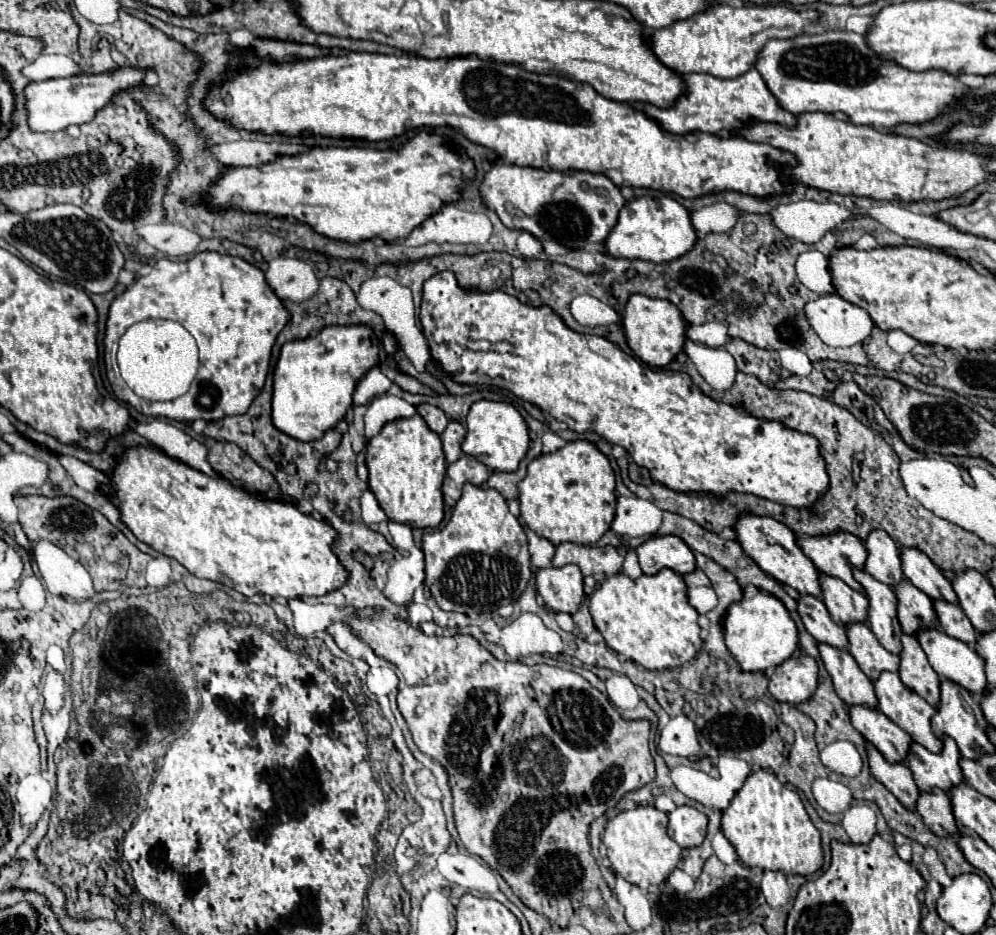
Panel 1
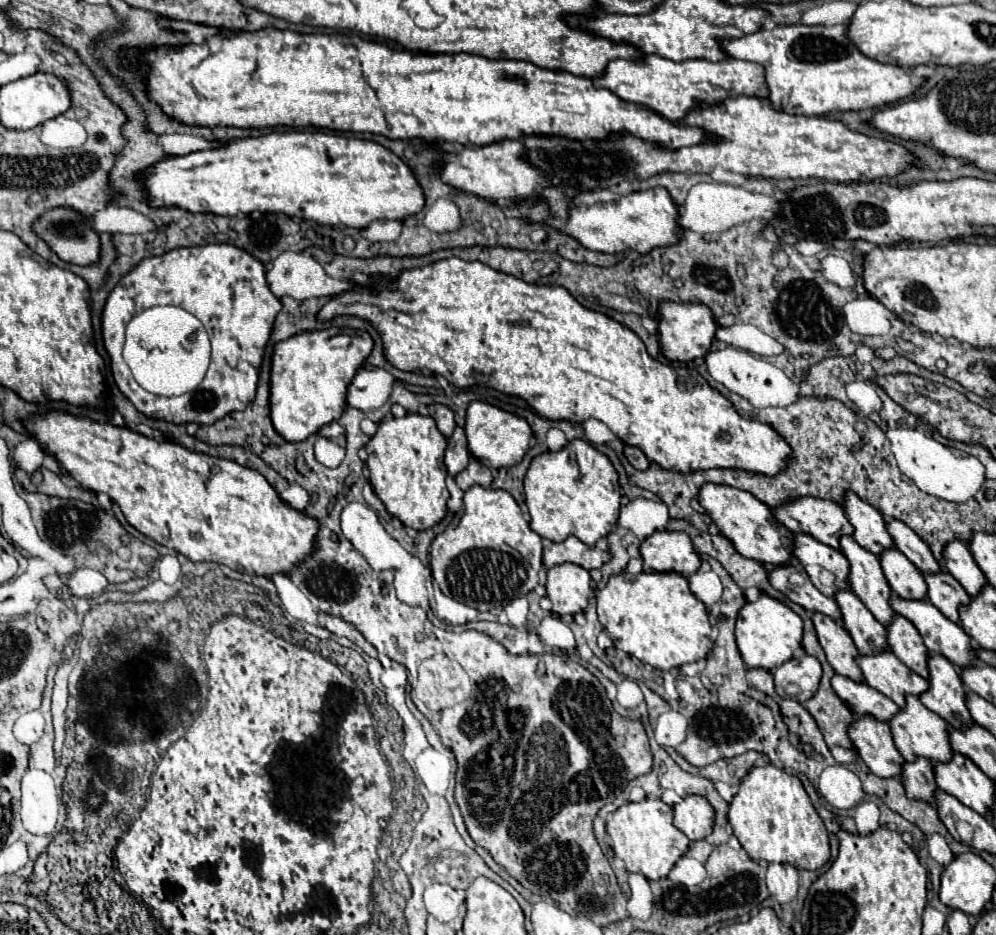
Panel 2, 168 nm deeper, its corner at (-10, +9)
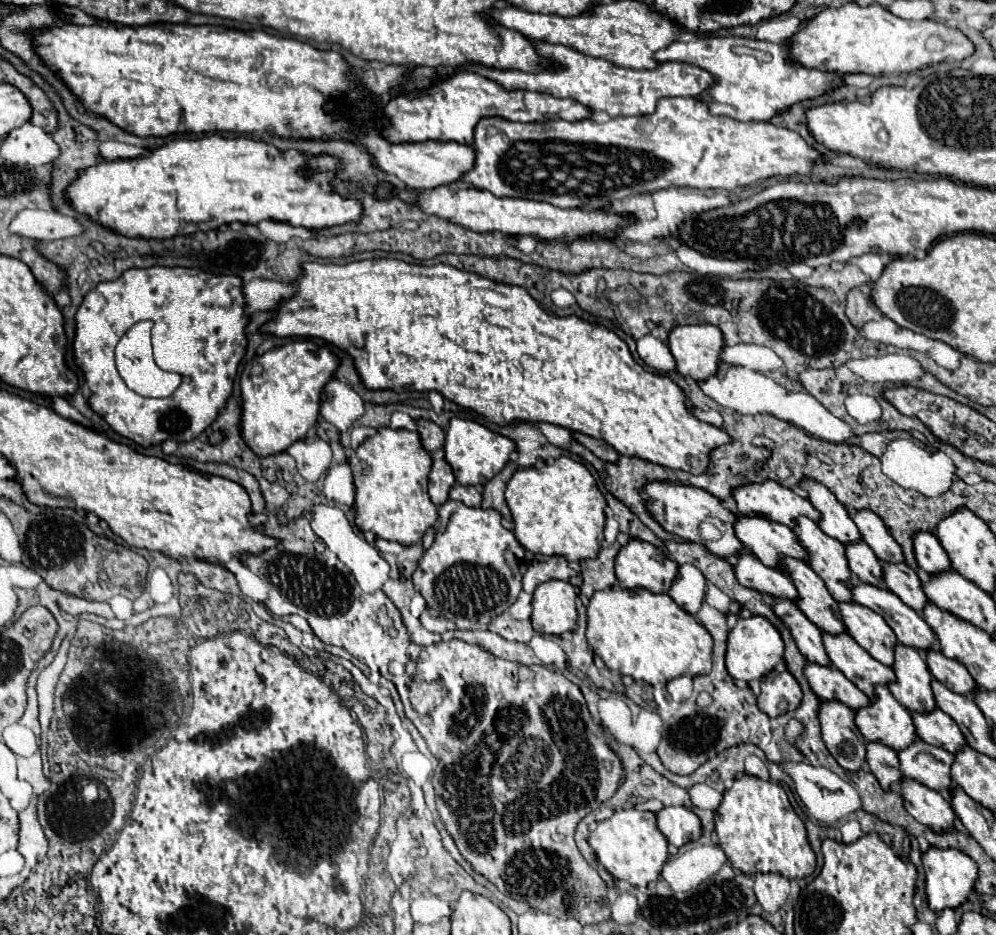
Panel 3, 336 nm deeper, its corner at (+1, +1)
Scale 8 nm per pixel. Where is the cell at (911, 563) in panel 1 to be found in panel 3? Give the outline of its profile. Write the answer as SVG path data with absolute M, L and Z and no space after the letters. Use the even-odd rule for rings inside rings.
M863 509L863 511L855 511L851 513L855 525L859 527L863 541L875 551L875 555L881 561L895 561L895 563L905 563L903 561L903 549L901 545L891 537L891 533L887 533L887 527L883 525L883 521L879 521L879 515Z

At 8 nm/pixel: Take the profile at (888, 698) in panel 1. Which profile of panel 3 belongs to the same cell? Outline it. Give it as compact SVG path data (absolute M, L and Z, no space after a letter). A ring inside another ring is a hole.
M823 633L825 651L833 663L851 683L855 683L869 699L875 699L875 685L889 685L895 681L891 667L875 661L857 641L849 635Z

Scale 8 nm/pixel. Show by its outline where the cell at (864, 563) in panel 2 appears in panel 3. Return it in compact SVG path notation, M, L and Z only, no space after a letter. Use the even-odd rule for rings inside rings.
M799 517L797 519L797 527L793 529L801 541L801 545L807 549L809 557L811 557L811 569L825 581L829 593L835 597L835 601L843 603L851 603L851 581L853 581L853 573L847 565L847 555L843 553L843 543L835 541L833 537L825 535L817 523L813 523L811 519L807 517Z

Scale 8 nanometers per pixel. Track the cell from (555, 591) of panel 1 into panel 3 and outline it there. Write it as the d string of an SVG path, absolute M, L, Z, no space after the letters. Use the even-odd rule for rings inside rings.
M545 581L533 593L533 629L539 633L561 635L575 629L577 609L575 587L567 581Z

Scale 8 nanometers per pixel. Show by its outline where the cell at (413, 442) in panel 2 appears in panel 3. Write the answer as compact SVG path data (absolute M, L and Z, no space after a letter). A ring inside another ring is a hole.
M381 427L377 433L359 445L357 451L351 453L349 467L353 471L353 483L357 489L355 497L355 523L361 531L373 531L375 537L387 539L387 541L397 541L401 545L413 545L419 543L425 535L425 531L437 521L437 507L431 503L429 493L427 493L427 477L431 471L431 455L423 449L419 441L417 431L407 431L407 429L391 429L391 427Z

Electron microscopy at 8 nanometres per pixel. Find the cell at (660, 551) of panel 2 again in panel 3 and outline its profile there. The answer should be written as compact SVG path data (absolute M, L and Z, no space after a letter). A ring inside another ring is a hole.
M631 539L615 559L615 573L621 587L643 587L653 593L667 593L677 577L679 565L655 545Z

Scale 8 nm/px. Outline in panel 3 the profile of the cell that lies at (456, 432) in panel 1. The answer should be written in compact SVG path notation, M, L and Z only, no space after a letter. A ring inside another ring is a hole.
M435 459L429 473L429 495L435 505L443 505L447 501L447 493L455 483L455 475L451 465L445 459Z

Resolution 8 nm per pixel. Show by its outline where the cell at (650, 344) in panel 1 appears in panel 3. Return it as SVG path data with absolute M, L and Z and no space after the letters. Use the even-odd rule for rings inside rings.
M711 323L679 325L669 333L667 347L677 361L677 373L705 381L717 371L723 335Z

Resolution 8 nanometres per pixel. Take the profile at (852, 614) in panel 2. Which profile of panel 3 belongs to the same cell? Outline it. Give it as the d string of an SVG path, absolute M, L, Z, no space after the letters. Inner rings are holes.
M785 559L783 571L791 577L799 591L797 607L825 633L841 635L847 633L843 619L839 617L839 603L833 599L829 589L823 585L823 579L803 561Z

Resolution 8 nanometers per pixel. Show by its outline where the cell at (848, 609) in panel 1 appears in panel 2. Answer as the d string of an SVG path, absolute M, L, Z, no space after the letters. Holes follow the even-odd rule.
M794 533L792 555L810 575L812 583L828 597L834 597L834 589L848 589L846 573L850 573L850 565L846 565L846 557L842 557L838 549L806 533Z

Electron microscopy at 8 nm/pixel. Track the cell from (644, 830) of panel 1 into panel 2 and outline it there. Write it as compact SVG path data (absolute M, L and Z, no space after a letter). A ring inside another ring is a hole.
M644 799L644 801L638 801L638 803L626 803L626 805L618 807L612 813L612 819L606 823L606 831L612 837L612 851L616 853L616 857L620 857L624 861L626 871L628 873L640 873L646 879L666 877L668 871L678 861L678 857L682 857L688 851L688 845L690 845L688 837L672 825L672 807L668 807L660 799Z

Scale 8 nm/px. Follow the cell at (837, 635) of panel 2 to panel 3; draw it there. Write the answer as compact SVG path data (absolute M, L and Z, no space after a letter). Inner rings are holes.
M777 599L775 613L791 629L793 639L797 641L797 647L807 657L807 661L815 661L817 665L831 665L831 661L825 653L825 647L823 647L821 629L815 623L807 621L807 617L803 617L803 613L799 613L799 607L793 601Z

